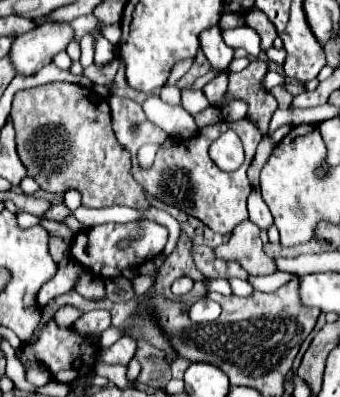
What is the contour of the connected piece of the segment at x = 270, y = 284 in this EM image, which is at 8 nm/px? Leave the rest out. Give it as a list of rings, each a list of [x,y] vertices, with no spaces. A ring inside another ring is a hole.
[[[282,271],[266,277],[248,277],[248,281],[256,291],[276,291],[278,287],[282,287],[286,281],[292,281],[292,279],[300,279],[300,277],[294,273],[282,273]]]

